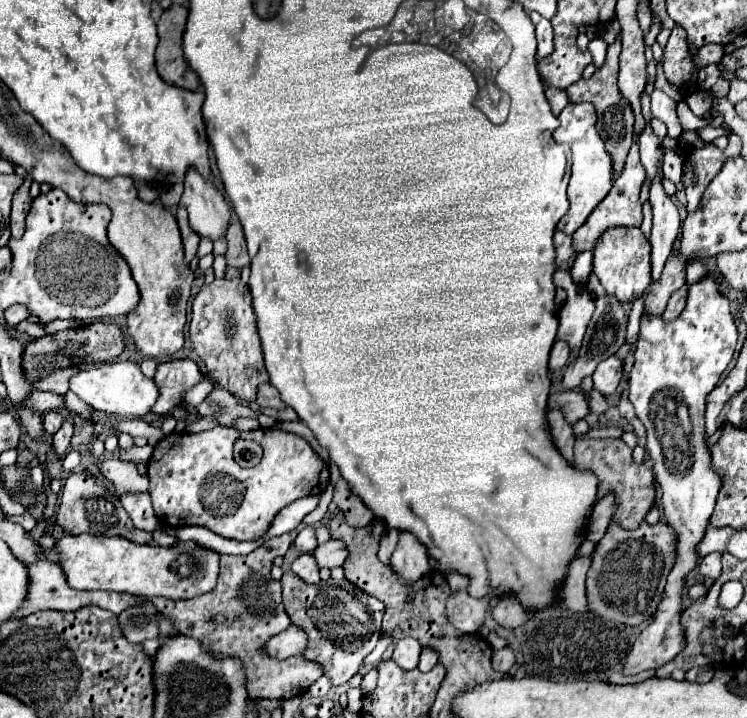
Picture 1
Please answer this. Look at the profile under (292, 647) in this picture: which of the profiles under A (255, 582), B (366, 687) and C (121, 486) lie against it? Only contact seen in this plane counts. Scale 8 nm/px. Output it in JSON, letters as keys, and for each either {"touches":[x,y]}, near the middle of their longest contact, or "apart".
{"A":{"touches":[274,657]},"B":"apart","C":"apart"}

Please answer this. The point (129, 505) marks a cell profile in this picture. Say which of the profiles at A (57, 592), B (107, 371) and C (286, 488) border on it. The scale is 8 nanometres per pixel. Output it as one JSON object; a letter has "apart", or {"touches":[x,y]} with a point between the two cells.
{"A":"apart","B":"apart","C":{"touches":[154,509]}}

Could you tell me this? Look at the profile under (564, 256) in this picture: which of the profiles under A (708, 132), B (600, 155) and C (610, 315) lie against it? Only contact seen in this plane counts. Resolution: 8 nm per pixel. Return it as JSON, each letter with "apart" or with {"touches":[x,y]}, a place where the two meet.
{"A":"apart","B":{"touches":[564,232]},"C":"apart"}

